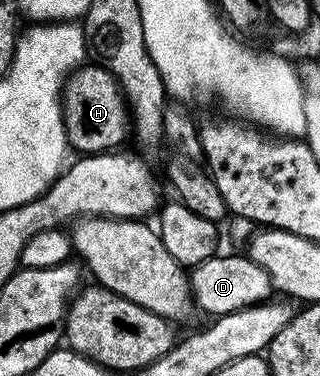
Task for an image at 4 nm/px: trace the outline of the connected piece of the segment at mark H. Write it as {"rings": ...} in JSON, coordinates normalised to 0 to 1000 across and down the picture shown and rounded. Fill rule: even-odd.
{"rings":[[[294,165],[263,168],[209,205],[191,247],[197,279],[197,343],[209,351],[209,380],[225,396],[238,394],[247,410],[306,410],[369,396],[369,383],[403,362],[403,290],[397,269],[384,261],[384,237],[369,213],[341,186],[313,181]]]}

